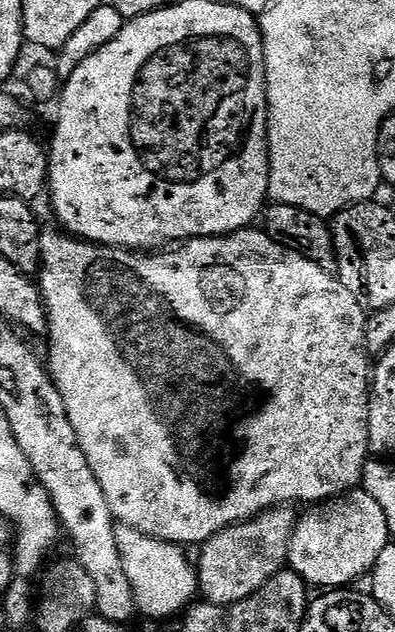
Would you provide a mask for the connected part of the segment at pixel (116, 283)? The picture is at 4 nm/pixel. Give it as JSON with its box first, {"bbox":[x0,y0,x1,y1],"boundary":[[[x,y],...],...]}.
{"bbox":[37,228,369,544],"boundary":[[[248,228],[239,230],[235,234],[221,234],[213,238],[188,238],[186,242],[176,245],[174,248],[164,249],[162,252],[136,252],[124,250],[118,246],[98,246],[95,242],[84,242],[82,238],[72,236],[62,229],[54,229],[44,229],[39,235],[39,260],[41,265],[37,271],[37,285],[39,296],[43,300],[43,309],[47,311],[45,369],[51,375],[51,382],[65,404],[69,424],[73,424],[73,432],[77,436],[81,452],[85,454],[85,460],[89,462],[89,468],[93,470],[97,484],[101,484],[101,492],[105,492],[105,500],[109,504],[116,523],[131,526],[133,529],[140,530],[143,534],[163,542],[176,544],[196,542],[196,544],[202,544],[210,540],[217,532],[221,532],[226,526],[236,526],[239,522],[246,522],[247,519],[254,518],[255,515],[262,514],[265,510],[279,508],[284,504],[295,504],[291,502],[322,504],[354,491],[362,483],[363,468],[369,461],[367,449],[367,437],[369,436],[369,428],[367,427],[369,362],[367,366],[367,358],[369,359],[369,351],[366,347],[368,315],[365,313],[363,305],[353,296],[353,292],[349,292],[349,288],[345,288],[345,284],[340,282],[334,273],[318,266],[316,262],[310,262],[304,254],[286,250],[259,228]]]}

